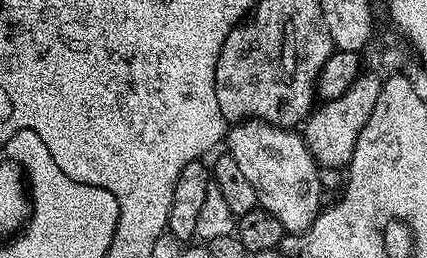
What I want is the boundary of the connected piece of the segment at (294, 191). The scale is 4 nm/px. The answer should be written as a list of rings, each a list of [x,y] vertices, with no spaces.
[[[246,119],[240,123],[232,124],[227,131],[227,153],[235,157],[239,170],[251,181],[255,188],[257,202],[271,217],[279,220],[279,225],[285,227],[286,232],[300,233],[305,231],[315,221],[315,217],[323,210],[321,203],[321,179],[317,176],[319,164],[309,152],[304,138],[296,130],[288,127],[276,127],[264,123],[261,119]]]

